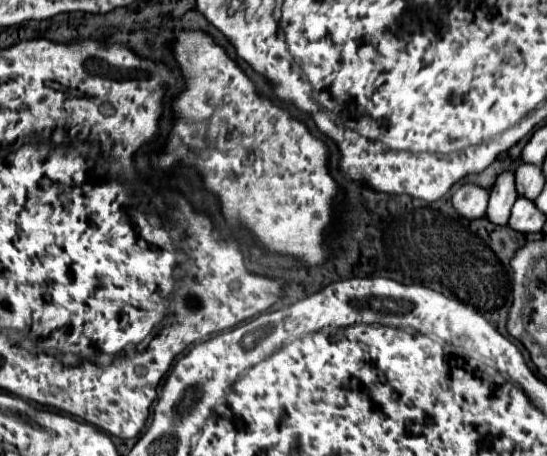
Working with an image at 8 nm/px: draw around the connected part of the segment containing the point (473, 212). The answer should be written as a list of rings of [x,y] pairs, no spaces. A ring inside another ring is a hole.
[[[463,184],[455,194],[453,194],[453,206],[463,218],[481,218],[487,210],[489,202],[489,190],[475,186],[475,184]]]

